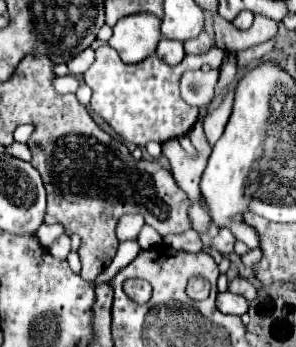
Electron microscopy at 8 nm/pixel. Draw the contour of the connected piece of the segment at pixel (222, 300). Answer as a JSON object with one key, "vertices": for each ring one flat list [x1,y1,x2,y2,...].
{"vertices":[[223,292,217,296,217,308,223,314,233,314,233,316,243,316,247,312,247,300,239,294]]}

